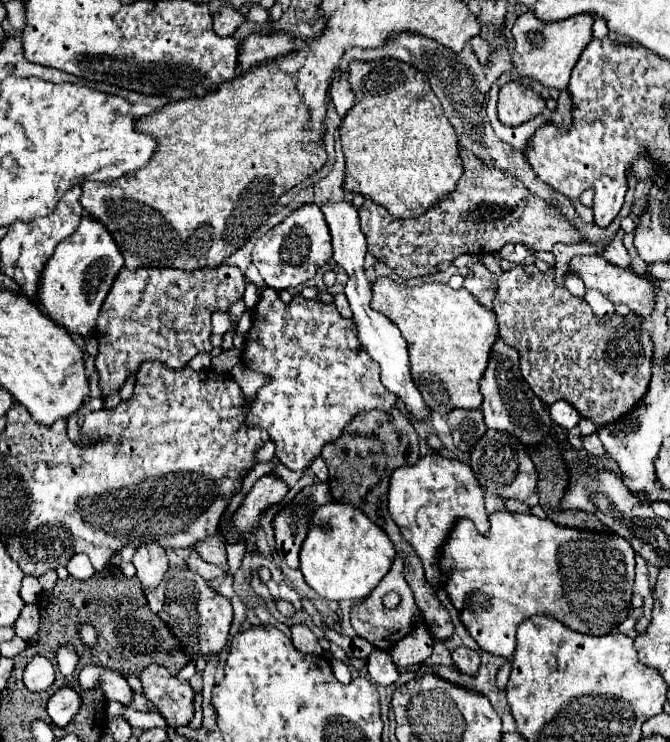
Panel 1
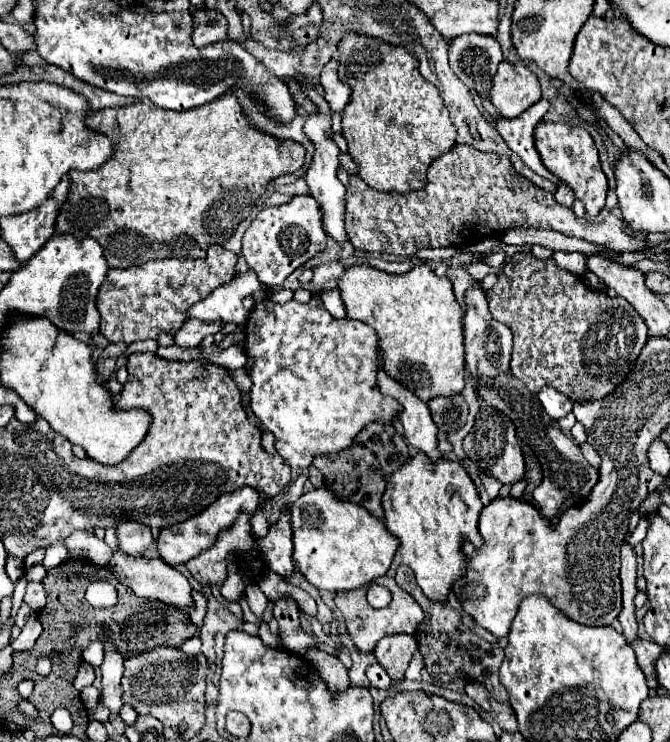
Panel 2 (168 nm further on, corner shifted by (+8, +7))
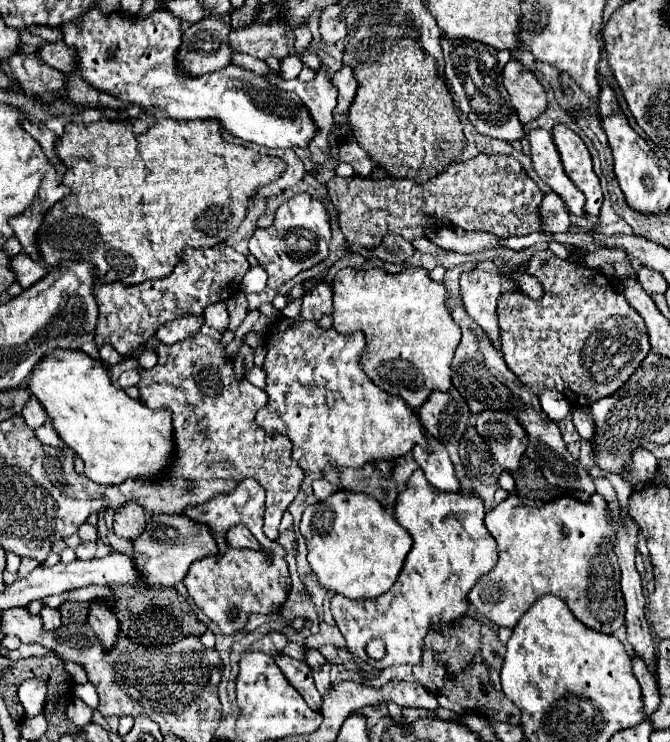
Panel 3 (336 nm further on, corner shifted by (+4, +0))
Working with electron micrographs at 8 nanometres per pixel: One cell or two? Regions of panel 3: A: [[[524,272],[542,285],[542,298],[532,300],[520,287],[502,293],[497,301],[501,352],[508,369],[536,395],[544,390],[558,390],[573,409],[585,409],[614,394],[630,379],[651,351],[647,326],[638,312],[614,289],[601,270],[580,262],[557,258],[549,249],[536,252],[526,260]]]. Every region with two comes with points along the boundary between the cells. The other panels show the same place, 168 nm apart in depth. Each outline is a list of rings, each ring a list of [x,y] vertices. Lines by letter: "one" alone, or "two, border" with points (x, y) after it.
A: one

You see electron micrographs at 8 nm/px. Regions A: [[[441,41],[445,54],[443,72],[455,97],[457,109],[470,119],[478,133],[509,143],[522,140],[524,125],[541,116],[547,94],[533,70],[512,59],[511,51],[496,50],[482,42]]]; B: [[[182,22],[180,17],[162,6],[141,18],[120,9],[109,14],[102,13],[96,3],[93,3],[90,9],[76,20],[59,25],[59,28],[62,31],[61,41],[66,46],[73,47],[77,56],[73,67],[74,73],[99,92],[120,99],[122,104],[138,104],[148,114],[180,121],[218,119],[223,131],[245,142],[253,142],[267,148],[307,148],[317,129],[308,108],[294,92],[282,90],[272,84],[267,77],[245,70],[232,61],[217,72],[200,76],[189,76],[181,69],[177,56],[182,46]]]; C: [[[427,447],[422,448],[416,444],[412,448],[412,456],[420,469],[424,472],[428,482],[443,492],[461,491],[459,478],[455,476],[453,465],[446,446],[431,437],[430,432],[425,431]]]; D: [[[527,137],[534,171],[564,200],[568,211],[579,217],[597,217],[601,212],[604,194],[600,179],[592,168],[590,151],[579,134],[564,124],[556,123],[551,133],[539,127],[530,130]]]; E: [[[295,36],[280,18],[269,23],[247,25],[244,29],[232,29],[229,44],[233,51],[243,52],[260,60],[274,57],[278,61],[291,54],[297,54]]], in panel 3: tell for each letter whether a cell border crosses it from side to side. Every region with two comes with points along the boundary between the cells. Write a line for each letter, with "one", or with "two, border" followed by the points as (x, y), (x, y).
A: two, border (511, 58), (503, 66), (501, 73), (502, 83), (509, 96), (509, 102), (523, 125)
B: one
C: one
D: two, border (551, 133), (563, 172), (584, 197), (583, 210), (586, 215)
E: one

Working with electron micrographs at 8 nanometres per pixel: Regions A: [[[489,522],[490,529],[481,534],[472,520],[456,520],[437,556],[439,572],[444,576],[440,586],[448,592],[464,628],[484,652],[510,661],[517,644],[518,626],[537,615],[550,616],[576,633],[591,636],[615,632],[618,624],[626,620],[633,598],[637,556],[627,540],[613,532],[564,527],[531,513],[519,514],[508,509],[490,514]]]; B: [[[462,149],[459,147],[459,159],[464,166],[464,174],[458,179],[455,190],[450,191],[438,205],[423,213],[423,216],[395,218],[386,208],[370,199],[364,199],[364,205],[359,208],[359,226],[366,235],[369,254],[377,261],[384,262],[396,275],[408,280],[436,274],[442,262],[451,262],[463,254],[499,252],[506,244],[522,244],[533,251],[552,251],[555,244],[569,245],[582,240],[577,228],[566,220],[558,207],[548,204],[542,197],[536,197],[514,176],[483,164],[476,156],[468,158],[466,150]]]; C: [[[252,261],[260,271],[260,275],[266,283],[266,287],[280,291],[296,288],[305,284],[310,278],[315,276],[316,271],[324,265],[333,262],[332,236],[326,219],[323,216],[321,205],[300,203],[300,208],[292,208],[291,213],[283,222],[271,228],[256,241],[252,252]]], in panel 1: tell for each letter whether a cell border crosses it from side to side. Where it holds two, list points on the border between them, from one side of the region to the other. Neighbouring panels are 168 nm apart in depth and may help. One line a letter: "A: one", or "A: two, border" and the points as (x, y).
A: one
B: one
C: one

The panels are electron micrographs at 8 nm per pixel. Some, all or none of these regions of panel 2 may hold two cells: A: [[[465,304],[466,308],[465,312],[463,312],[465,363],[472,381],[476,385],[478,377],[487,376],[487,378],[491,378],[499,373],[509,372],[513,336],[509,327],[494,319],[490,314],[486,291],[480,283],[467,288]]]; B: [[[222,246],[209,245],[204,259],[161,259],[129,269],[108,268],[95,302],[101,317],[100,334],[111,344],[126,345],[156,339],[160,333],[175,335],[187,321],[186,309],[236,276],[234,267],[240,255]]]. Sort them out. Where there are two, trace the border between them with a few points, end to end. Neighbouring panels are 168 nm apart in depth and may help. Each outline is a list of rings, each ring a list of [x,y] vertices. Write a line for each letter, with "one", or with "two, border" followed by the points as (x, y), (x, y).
A: one
B: one

